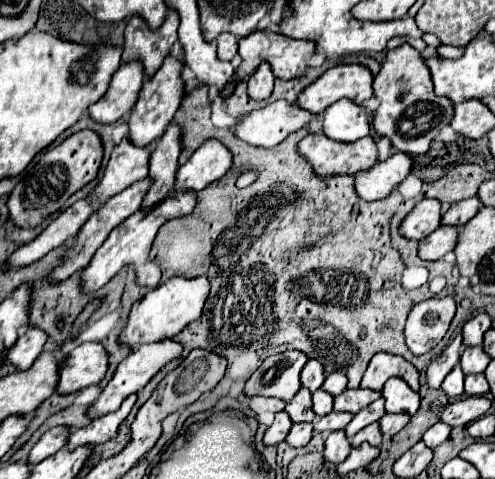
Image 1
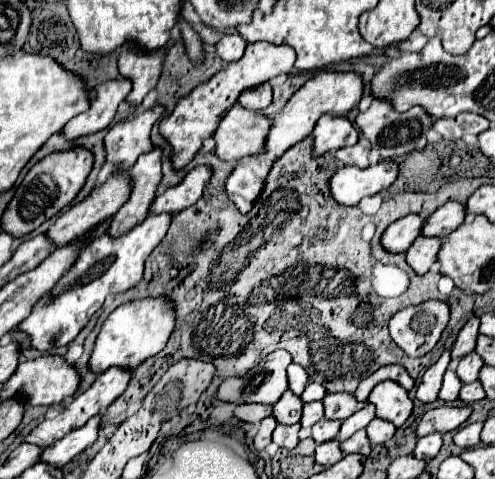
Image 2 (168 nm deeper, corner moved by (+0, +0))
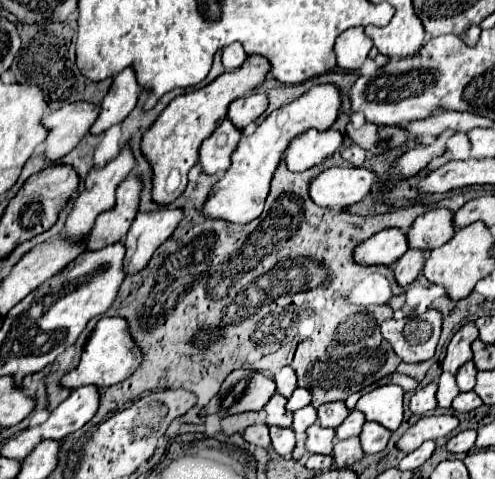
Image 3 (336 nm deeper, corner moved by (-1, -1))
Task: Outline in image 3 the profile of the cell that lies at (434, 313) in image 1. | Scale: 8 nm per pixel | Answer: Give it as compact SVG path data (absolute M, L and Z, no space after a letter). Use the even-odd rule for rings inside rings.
M428 309L428 313L420 317L388 319L380 327L384 339L402 361L420 363L434 357L440 339L442 313L438 309Z

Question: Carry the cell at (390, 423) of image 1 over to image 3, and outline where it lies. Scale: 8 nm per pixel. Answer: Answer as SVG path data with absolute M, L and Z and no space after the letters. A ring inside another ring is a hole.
M364 423L364 429L360 433L360 443L362 443L362 449L364 453L380 453L386 449L388 441L390 441L390 431L386 427L378 427L378 423Z

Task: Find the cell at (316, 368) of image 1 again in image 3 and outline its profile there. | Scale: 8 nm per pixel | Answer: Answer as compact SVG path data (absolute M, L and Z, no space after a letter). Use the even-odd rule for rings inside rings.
M282 367L280 373L274 375L274 381L276 381L276 387L278 387L278 393L284 395L286 399L292 395L292 391L298 387L298 377L296 377L296 371L292 367Z

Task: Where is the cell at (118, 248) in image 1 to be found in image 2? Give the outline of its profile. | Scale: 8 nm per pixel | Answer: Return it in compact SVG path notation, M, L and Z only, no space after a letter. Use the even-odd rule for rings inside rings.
M169 214L147 216L145 222L119 238L103 234L101 238L95 238L89 246L85 246L73 266L57 280L57 284L47 294L43 294L35 302L31 314L17 324L17 330L29 336L27 346L39 352L49 352L51 348L71 344L89 322L89 318L103 306L109 294L127 292L131 286L135 286L135 282L139 282L139 278L143 278L143 264L153 248L163 240L163 234L167 234L169 224Z

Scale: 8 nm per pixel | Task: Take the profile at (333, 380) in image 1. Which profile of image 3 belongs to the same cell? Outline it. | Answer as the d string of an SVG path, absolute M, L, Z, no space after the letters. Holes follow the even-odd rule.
M298 387L298 389L292 393L292 397L288 399L286 409L288 409L288 411L296 411L296 409L308 405L308 403L312 403L312 393L310 393L308 389L304 389L304 387Z

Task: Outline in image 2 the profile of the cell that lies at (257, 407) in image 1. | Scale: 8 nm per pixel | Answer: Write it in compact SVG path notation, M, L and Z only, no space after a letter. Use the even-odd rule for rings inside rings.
M239 404L233 410L233 416L237 420L241 420L241 422L255 424L255 422L261 422L263 418L271 416L271 406L263 406L263 404Z

